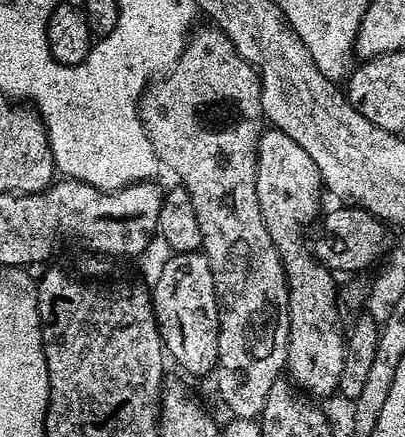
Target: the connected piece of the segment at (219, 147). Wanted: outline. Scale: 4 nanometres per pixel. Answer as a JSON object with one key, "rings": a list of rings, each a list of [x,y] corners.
{"rings":[[[207,25],[204,31],[196,30],[187,40],[181,57],[175,62],[175,66],[170,68],[162,77],[156,78],[143,92],[139,99],[139,116],[145,125],[145,133],[157,153],[160,164],[167,167],[176,175],[178,182],[189,193],[193,201],[193,213],[197,213],[197,225],[201,225],[201,237],[203,238],[202,252],[209,261],[209,269],[213,273],[213,285],[215,286],[215,296],[219,298],[219,336],[217,337],[217,357],[218,364],[213,372],[214,378],[219,378],[219,395],[223,398],[223,403],[232,412],[236,419],[258,420],[259,414],[263,411],[265,397],[269,397],[269,389],[284,374],[287,365],[287,328],[291,326],[289,313],[287,312],[287,276],[283,269],[283,259],[279,256],[279,250],[275,248],[273,237],[269,237],[269,229],[261,217],[261,209],[257,201],[257,181],[255,180],[255,166],[259,156],[259,137],[265,130],[265,116],[261,105],[261,85],[259,84],[259,74],[251,66],[249,61],[245,61],[237,53],[233,41],[227,39],[227,34],[220,31],[214,25]]]}

